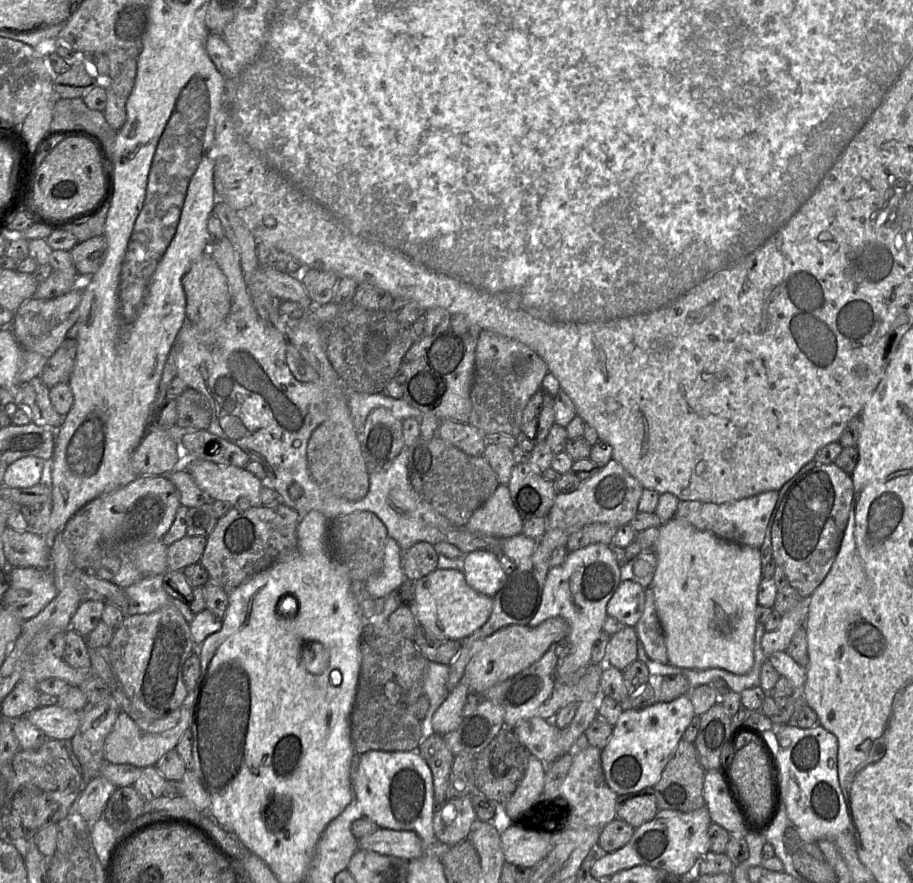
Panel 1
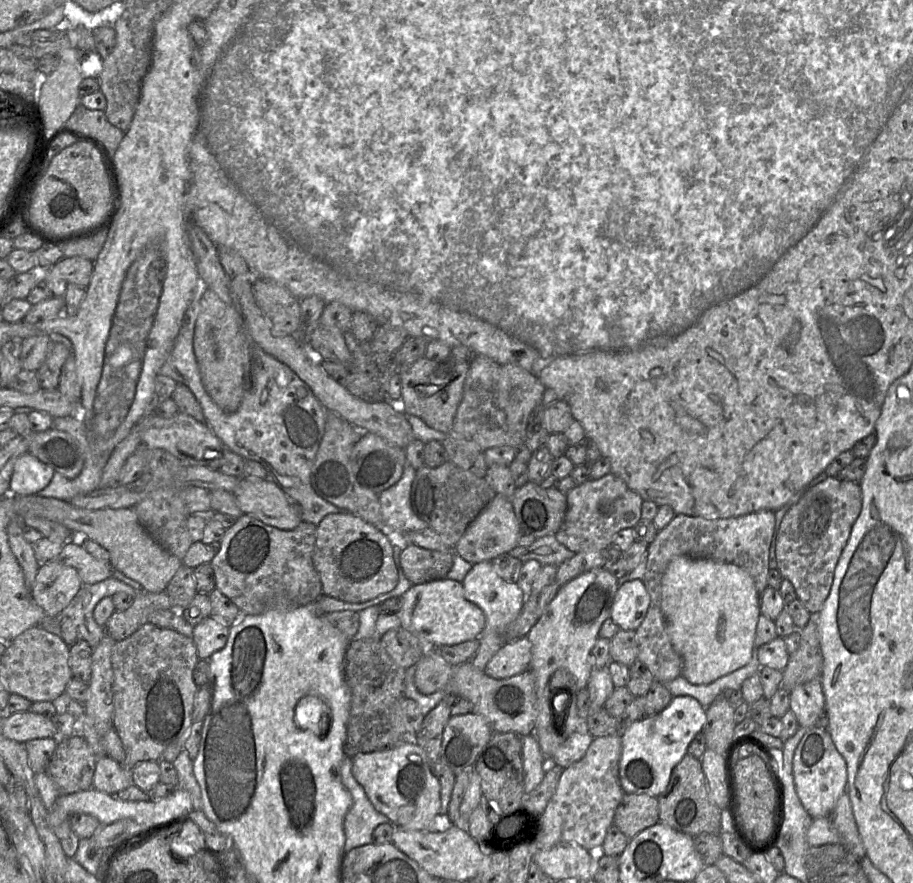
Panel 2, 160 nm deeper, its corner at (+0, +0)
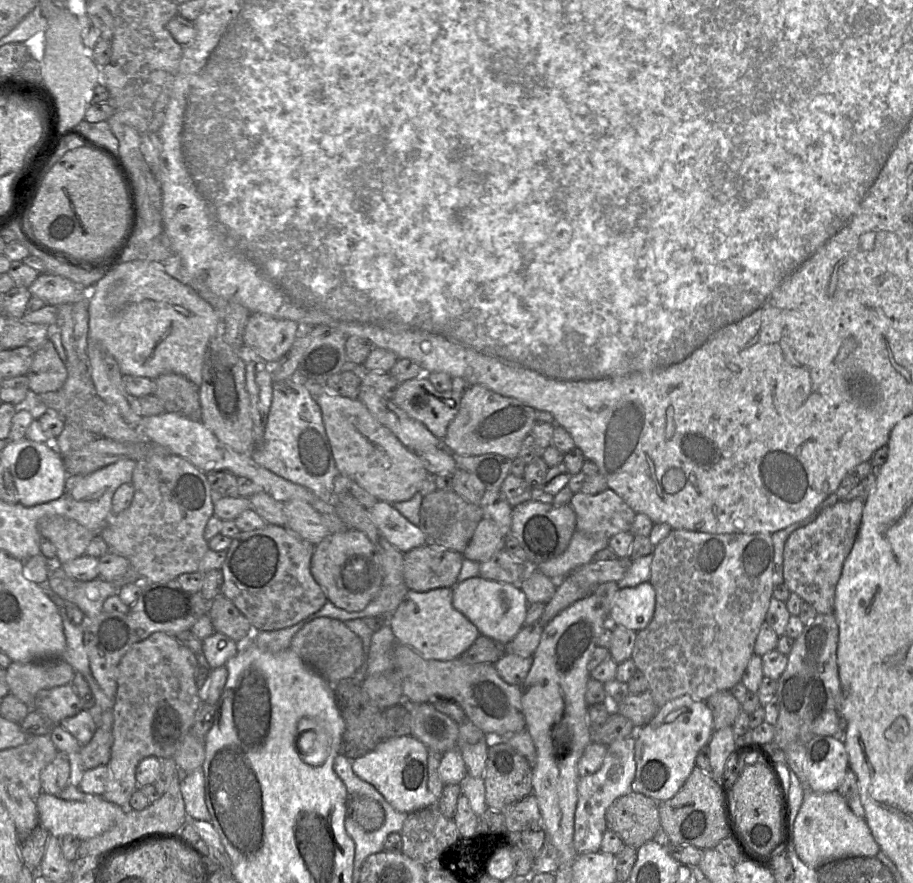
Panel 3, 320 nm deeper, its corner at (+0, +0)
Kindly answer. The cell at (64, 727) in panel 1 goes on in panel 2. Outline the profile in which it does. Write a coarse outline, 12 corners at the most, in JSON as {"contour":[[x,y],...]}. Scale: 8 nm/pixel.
{"contour":[[29,710],[12,714],[3,735],[23,744],[53,738],[52,719]]}

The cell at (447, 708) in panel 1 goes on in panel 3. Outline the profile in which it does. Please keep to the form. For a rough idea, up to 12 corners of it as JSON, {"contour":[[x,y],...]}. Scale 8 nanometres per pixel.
{"contour":[[476,576],[454,608],[480,635],[508,645],[529,603],[518,584]]}

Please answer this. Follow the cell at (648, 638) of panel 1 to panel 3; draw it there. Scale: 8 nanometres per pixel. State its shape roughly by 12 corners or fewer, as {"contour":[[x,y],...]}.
{"contour":[[672,529],[631,660],[661,708],[741,682],[768,533]]}

